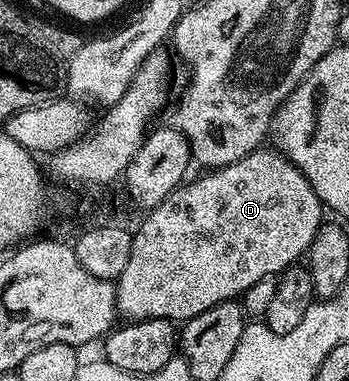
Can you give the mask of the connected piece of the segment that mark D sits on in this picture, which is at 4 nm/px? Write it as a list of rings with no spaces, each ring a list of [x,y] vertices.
[[[262,146],[249,156],[243,157],[242,160],[236,160],[233,164],[227,165],[226,168],[214,168],[206,171],[202,180],[191,182],[189,180],[182,183],[161,204],[152,208],[152,211],[144,217],[146,220],[133,232],[131,258],[127,261],[123,274],[115,282],[117,310],[126,321],[166,319],[174,322],[184,322],[190,320],[199,314],[203,314],[203,310],[211,310],[211,306],[219,306],[219,302],[244,297],[245,291],[251,286],[255,286],[255,282],[259,282],[259,278],[277,276],[285,269],[294,267],[300,261],[297,259],[300,256],[302,259],[308,253],[311,242],[323,223],[323,217],[321,217],[321,212],[323,213],[322,202],[315,194],[311,182],[307,182],[303,173],[281,151],[270,148],[269,146]]]

